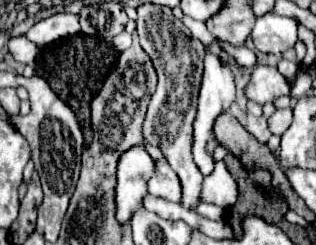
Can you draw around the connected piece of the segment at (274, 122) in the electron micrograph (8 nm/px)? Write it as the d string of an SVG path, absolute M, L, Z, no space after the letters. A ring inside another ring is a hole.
M276 109L272 117L268 117L268 127L274 135L282 135L292 123L292 109Z

